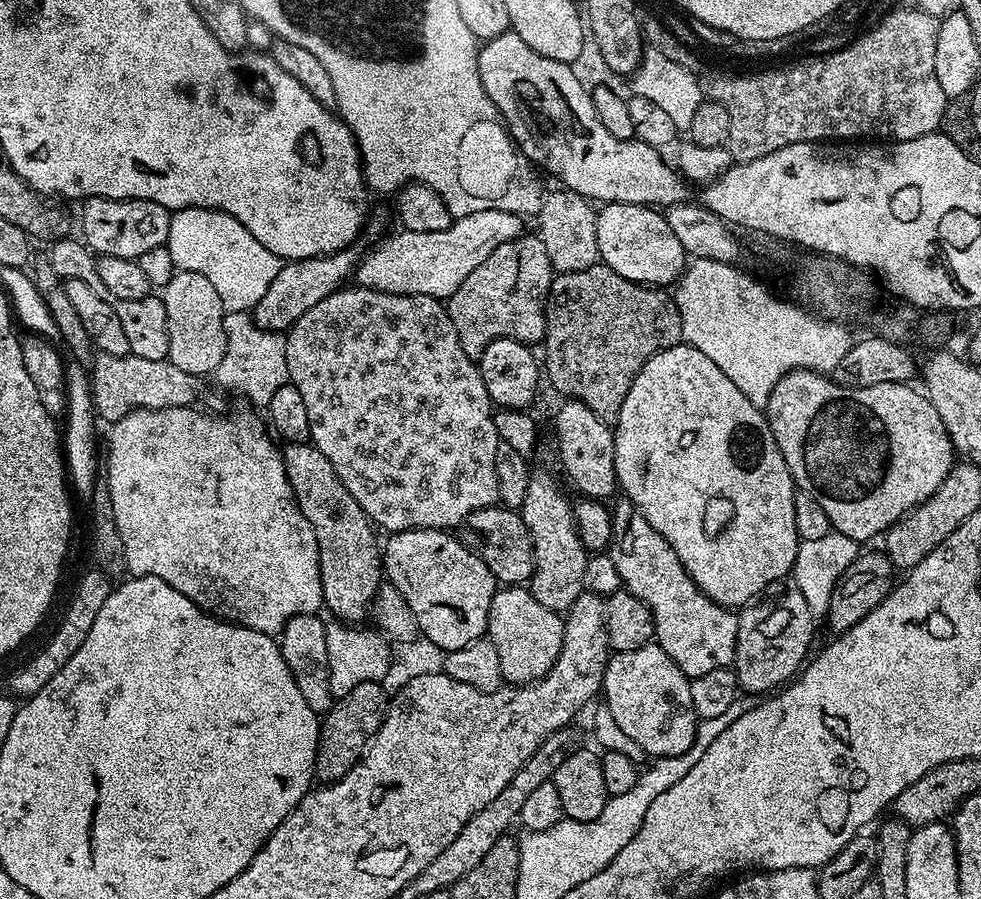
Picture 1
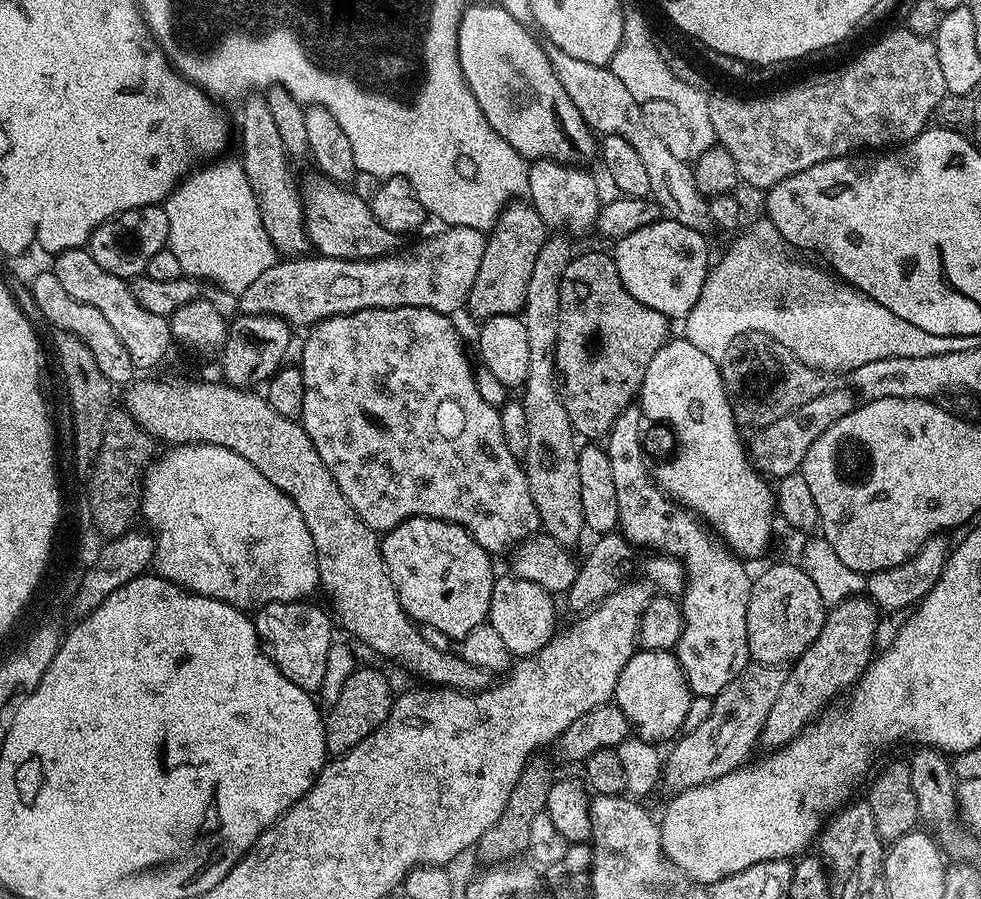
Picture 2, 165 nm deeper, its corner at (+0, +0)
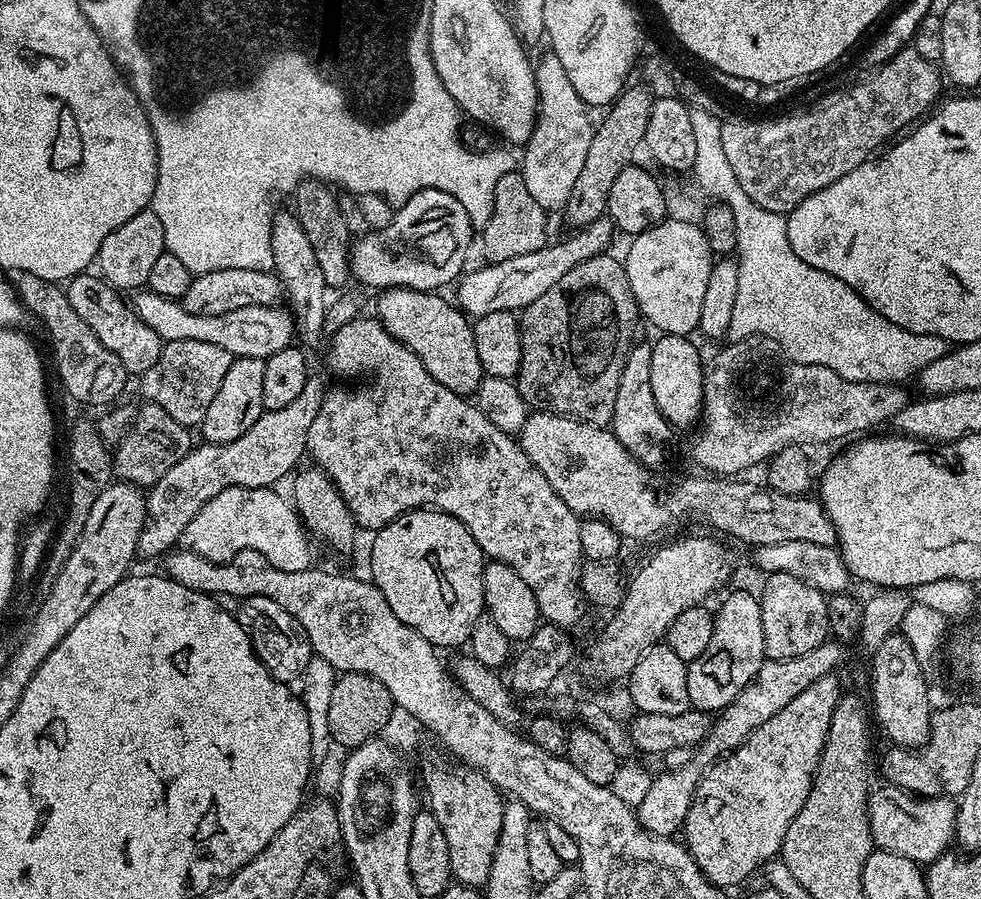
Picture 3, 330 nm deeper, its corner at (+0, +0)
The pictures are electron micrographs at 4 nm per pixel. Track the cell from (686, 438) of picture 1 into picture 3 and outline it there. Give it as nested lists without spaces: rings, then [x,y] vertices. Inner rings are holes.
[[[664,334],[659,339],[652,344],[650,354],[650,386],[654,390],[654,402],[658,402],[658,410],[662,410],[669,424],[677,429],[688,428],[701,419],[705,365],[700,364],[700,352],[688,336]]]

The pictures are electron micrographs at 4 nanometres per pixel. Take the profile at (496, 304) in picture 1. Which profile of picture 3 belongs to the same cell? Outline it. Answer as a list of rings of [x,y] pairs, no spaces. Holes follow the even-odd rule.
[[[519,171],[502,174],[497,188],[494,190],[494,214],[490,214],[490,222],[482,229],[484,236],[484,252],[489,261],[514,258],[515,255],[530,254],[546,244],[548,236],[549,213],[526,190],[526,182]]]

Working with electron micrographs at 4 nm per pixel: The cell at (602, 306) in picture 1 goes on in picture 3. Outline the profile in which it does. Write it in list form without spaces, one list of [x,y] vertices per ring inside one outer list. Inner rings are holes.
[[[601,254],[574,266],[542,298],[535,299],[523,309],[518,319],[522,338],[518,383],[522,398],[541,400],[544,403],[541,405],[551,411],[584,420],[587,424],[611,425],[618,378],[622,378],[622,366],[626,366],[628,352],[637,339],[636,320],[641,319],[623,263],[615,260],[612,254]]]

